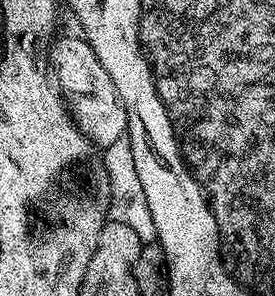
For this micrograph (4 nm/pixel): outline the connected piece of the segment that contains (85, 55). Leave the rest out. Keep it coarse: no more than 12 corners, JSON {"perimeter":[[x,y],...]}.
{"perimeter":[[86,39],[55,64],[79,129],[100,149],[127,136],[127,108]]}

